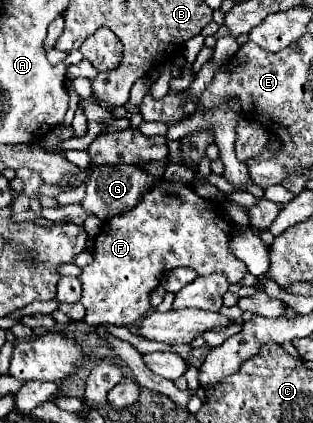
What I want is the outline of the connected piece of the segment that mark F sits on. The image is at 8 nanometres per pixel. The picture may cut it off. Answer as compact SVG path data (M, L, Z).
M159 181L141 199L141 205L135 205L135 209L131 209L129 213L121 213L105 221L103 233L95 241L95 251L93 251L95 259L91 265L83 267L83 273L79 277L79 281L83 283L81 305L87 309L85 323L89 327L97 327L99 323L127 327L141 321L151 311L151 303L149 303L151 291L159 285L163 273L175 267L191 267L197 271L197 275L225 273L231 283L239 283L247 273L247 267L231 255L229 233L231 233L231 225L225 221L223 209L217 203L199 197L189 185Z

